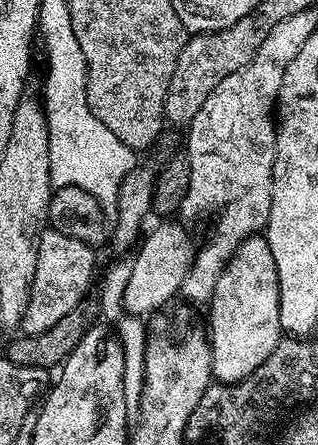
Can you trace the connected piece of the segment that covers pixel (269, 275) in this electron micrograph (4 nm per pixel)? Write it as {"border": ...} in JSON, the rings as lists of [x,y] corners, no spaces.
{"border":[[[261,234],[250,235],[235,249],[233,257],[226,262],[216,281],[216,289],[210,298],[208,310],[213,378],[220,383],[244,381],[244,377],[256,373],[256,369],[260,369],[260,365],[264,365],[264,361],[272,357],[272,349],[276,349],[276,345],[284,337],[280,325],[280,285],[276,277],[276,260],[272,257],[272,249],[268,249],[268,241]]]}

